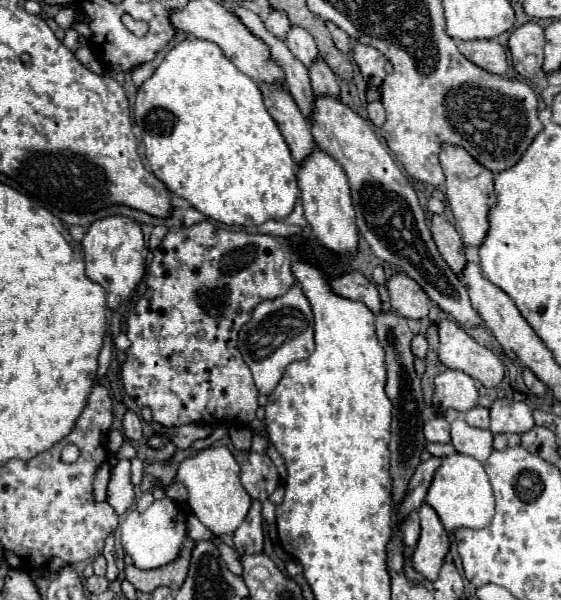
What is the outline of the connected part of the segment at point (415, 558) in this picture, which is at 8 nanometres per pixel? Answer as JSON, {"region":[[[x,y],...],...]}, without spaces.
{"region":[[[422,505],[418,513],[422,521],[422,533],[410,561],[414,569],[422,573],[428,581],[436,581],[440,565],[444,563],[444,557],[450,547],[450,539],[432,507]]]}

